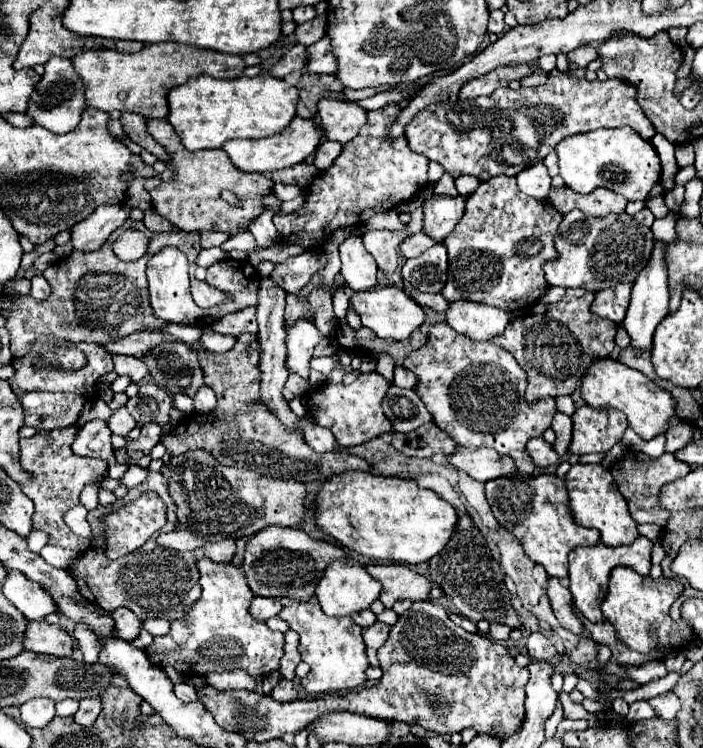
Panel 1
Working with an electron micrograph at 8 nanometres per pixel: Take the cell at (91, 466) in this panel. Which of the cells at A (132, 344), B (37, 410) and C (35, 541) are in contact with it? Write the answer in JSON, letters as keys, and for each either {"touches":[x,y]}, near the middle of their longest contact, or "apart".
{"A":"apart","B":{"touches":[57,428]},"C":{"touches":[43,531]}}

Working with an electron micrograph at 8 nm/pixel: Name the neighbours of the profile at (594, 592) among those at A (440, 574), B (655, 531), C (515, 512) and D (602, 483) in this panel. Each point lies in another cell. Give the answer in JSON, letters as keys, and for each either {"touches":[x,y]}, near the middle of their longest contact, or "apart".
{"A":"apart","B":{"touches":[647,538]},"C":{"touches":[571,550]},"D":{"touches":[618,546]}}

